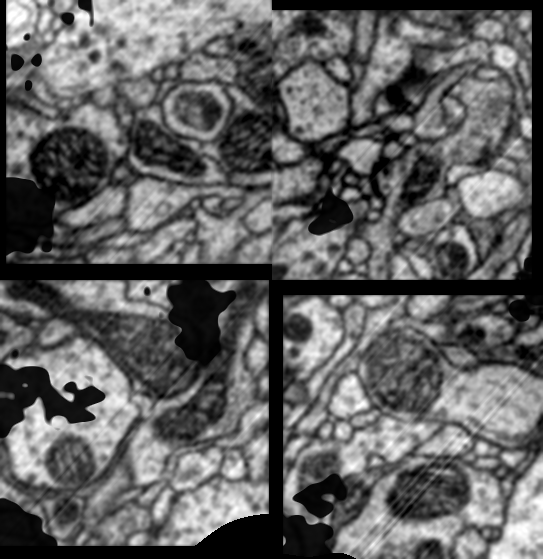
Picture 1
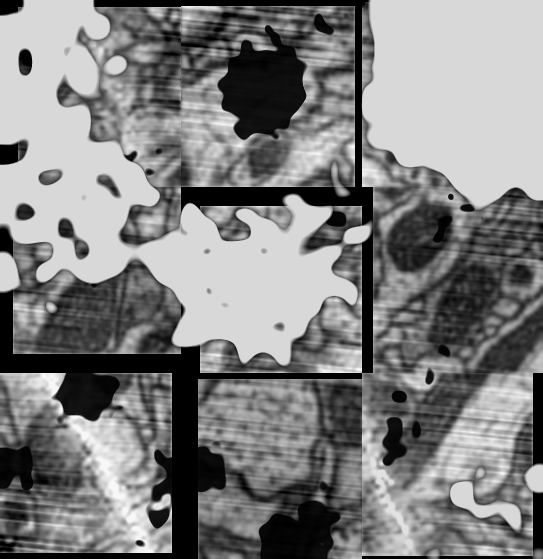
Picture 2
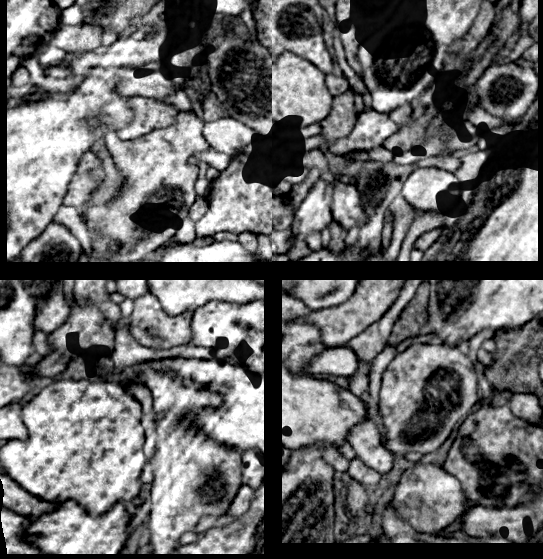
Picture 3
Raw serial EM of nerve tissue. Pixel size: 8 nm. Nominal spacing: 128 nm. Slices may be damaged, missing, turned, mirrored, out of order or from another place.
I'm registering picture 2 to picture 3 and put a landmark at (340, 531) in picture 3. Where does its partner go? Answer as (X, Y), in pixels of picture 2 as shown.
(119, 325)

